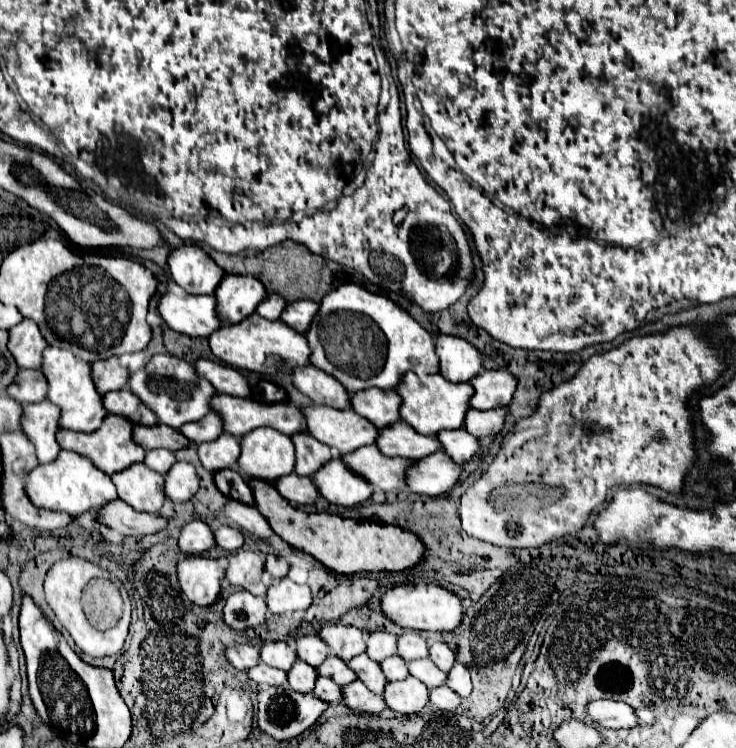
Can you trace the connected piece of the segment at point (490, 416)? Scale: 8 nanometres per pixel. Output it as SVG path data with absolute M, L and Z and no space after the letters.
M470 409L464 417L464 429L468 433L472 433L474 437L482 439L482 437L490 437L496 435L502 425L504 425L504 417L506 417L506 409L490 409L490 411L476 411Z

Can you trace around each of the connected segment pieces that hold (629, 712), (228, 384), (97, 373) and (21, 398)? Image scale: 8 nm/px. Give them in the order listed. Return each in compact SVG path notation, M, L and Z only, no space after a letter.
M608 699L590 701L586 705L586 715L588 715L586 719L588 723L598 723L608 729L630 729L638 723L634 709L630 705Z
M198 359L194 363L194 369L196 369L196 375L210 381L218 393L226 393L226 395L234 395L234 397L250 397L248 381L234 367L220 365L220 363L214 363L208 359Z
M116 357L92 363L92 379L98 393L118 391L128 383L128 369L118 363Z
M18 369L16 381L8 387L8 395L18 403L38 403L46 399L46 379L42 371Z

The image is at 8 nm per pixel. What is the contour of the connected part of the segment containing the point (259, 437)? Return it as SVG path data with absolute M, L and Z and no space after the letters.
M260 427L242 437L236 463L246 477L272 483L294 471L294 445L288 435L272 427Z

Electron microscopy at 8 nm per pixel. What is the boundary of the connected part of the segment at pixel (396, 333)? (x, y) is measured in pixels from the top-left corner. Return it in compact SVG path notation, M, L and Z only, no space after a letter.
M344 283L332 289L320 301L320 309L314 301L288 303L280 321L298 333L308 331L310 363L332 375L342 385L350 383L344 385L348 393L370 387L394 389L404 371L414 371L416 375L438 373L438 359L430 333L392 299L370 293L356 283Z

